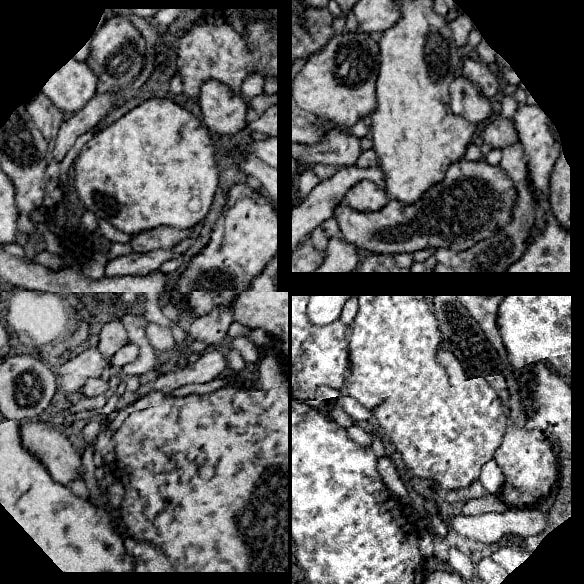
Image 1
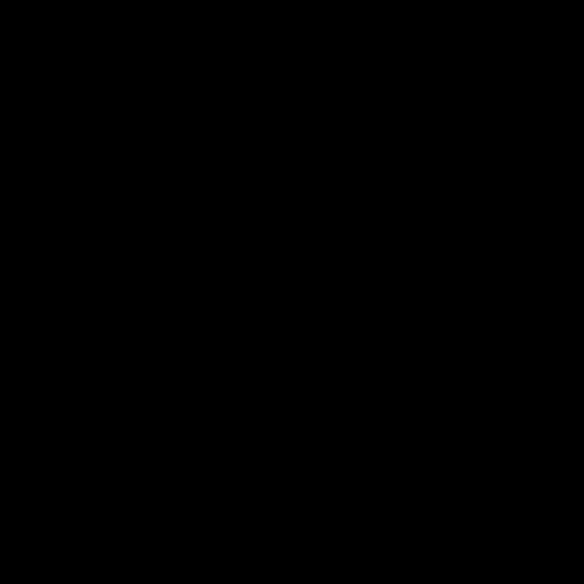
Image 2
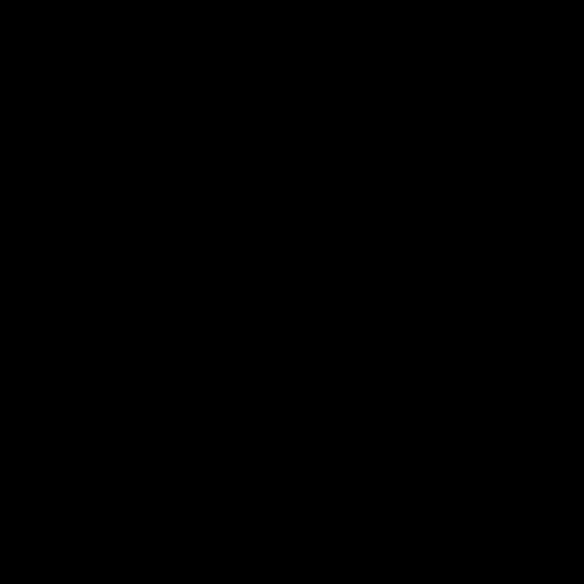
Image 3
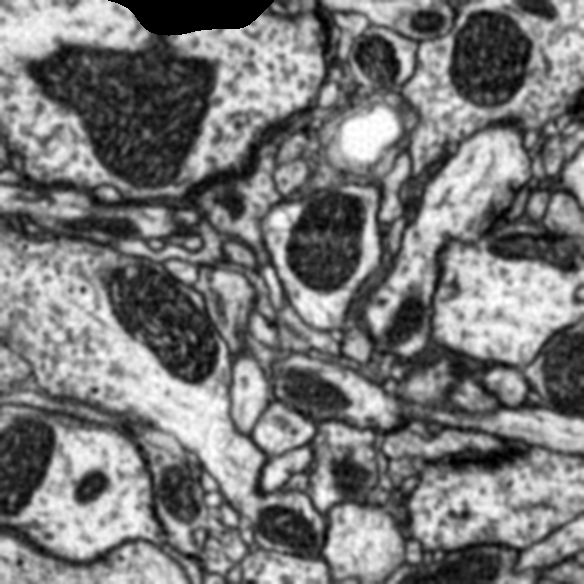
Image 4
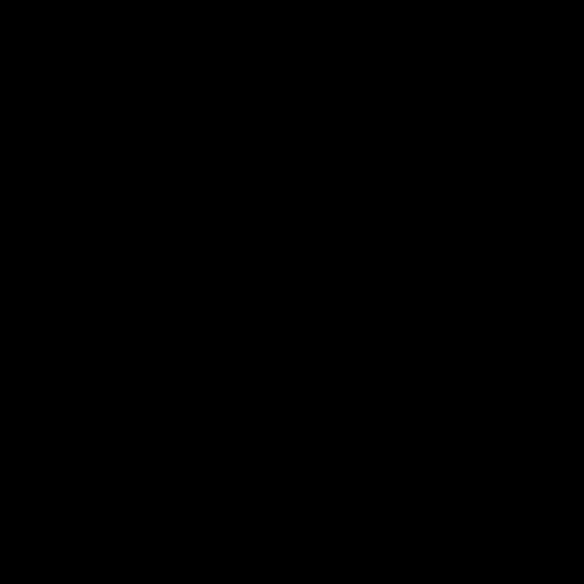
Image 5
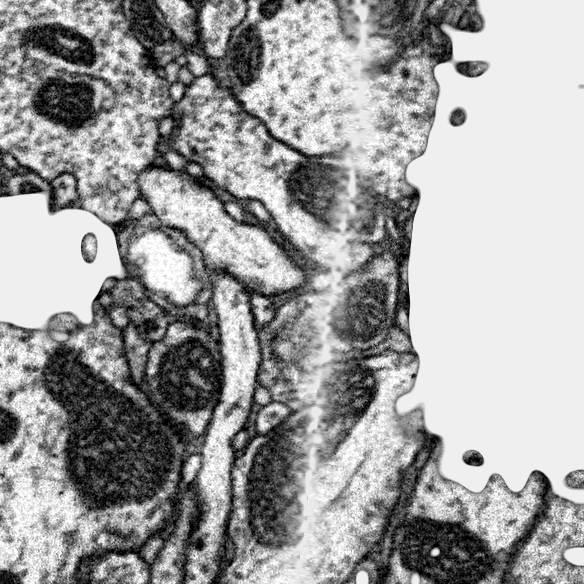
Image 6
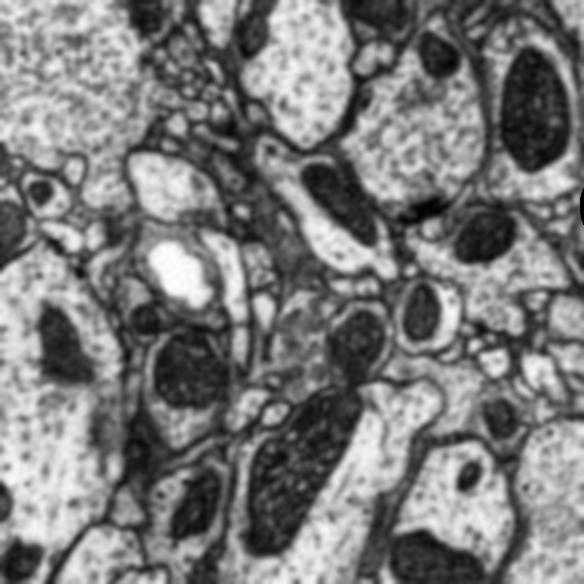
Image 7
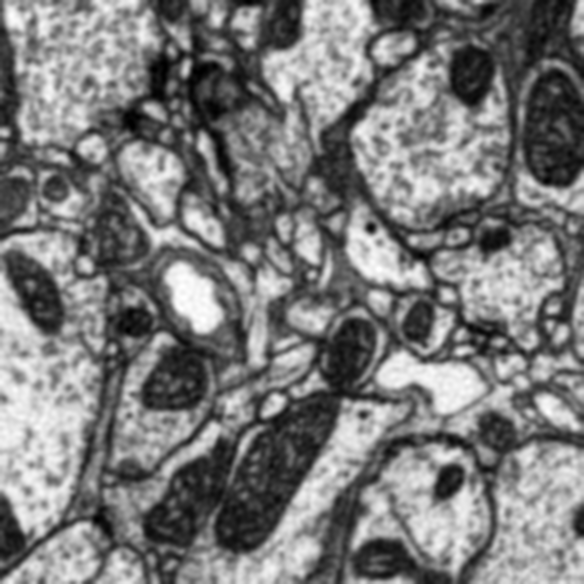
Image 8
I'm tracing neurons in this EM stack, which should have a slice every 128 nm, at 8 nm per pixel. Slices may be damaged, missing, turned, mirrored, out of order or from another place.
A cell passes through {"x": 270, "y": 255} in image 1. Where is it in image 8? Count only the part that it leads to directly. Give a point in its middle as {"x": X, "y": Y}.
{"x": 154, "y": 174}

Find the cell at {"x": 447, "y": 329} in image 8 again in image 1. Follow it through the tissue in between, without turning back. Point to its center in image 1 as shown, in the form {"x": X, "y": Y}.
{"x": 365, "y": 196}

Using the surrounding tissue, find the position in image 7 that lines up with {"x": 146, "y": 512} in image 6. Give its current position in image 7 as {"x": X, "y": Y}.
{"x": 147, "y": 502}

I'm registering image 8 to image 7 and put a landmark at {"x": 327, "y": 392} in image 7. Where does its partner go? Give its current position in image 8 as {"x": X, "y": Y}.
{"x": 321, "y": 381}

